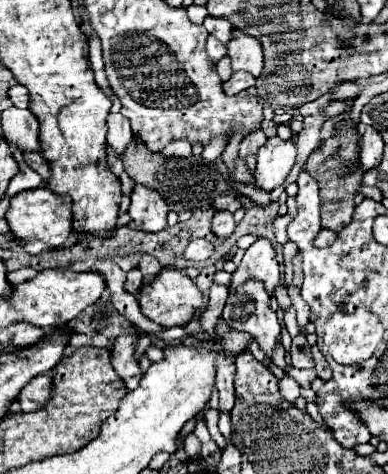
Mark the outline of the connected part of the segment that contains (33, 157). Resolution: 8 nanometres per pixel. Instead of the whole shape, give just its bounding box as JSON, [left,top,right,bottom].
[24,151,50,181]

